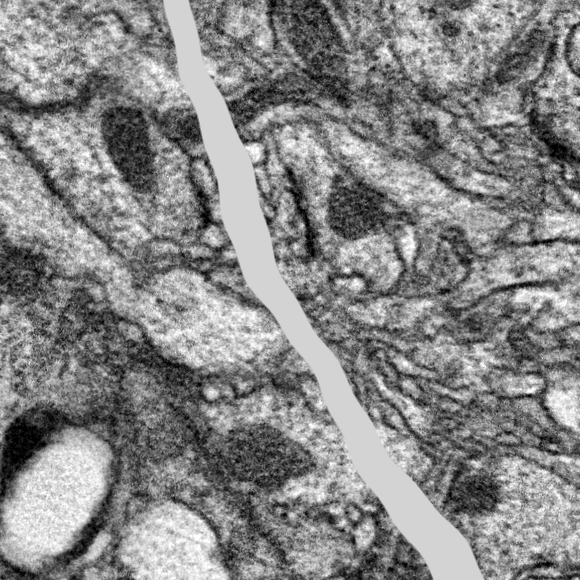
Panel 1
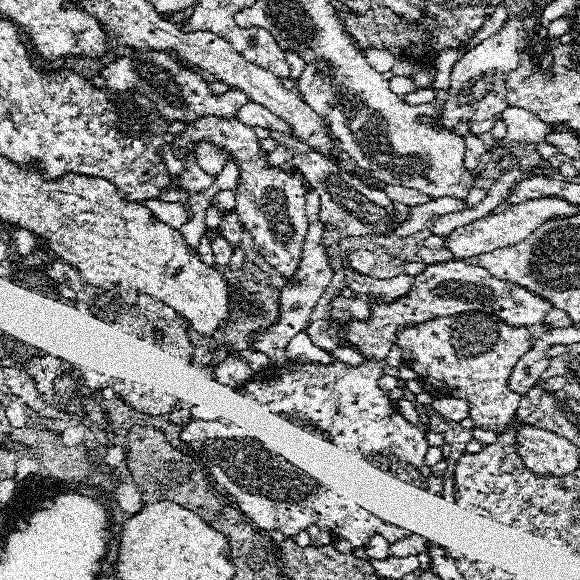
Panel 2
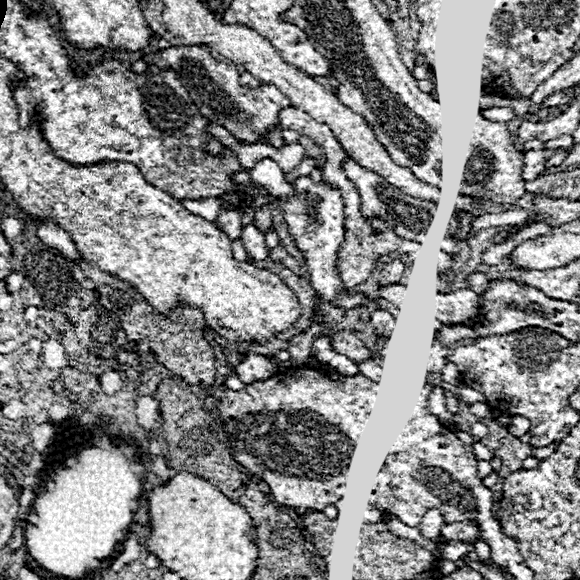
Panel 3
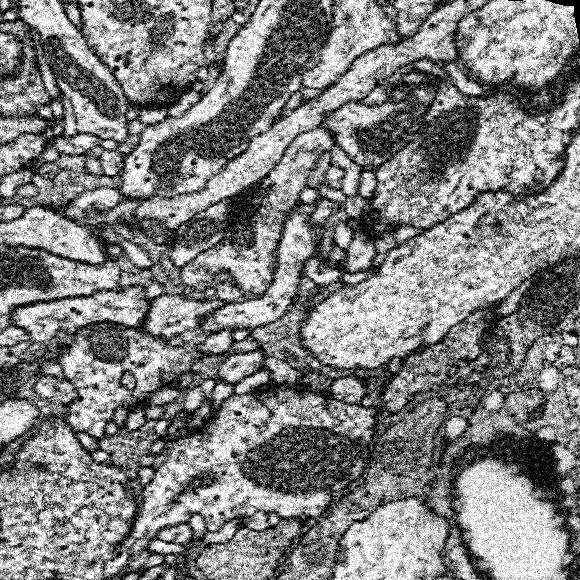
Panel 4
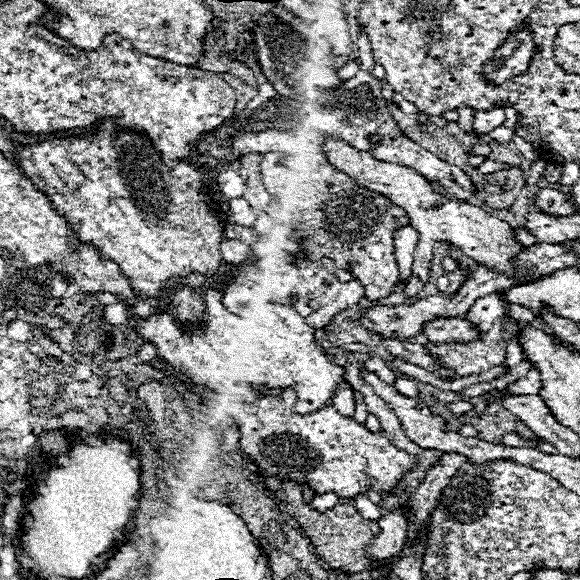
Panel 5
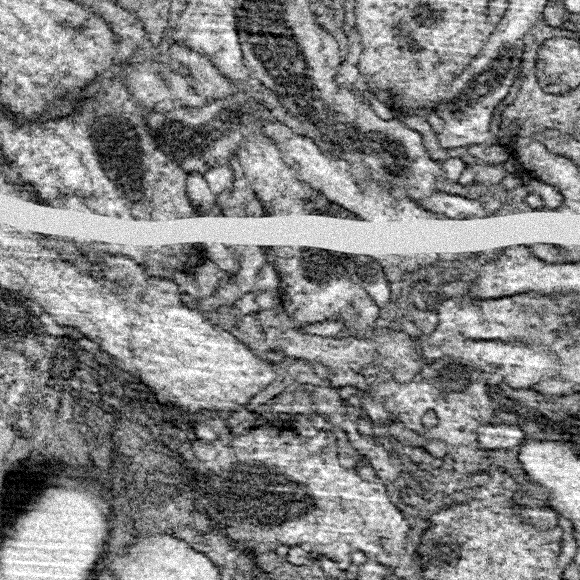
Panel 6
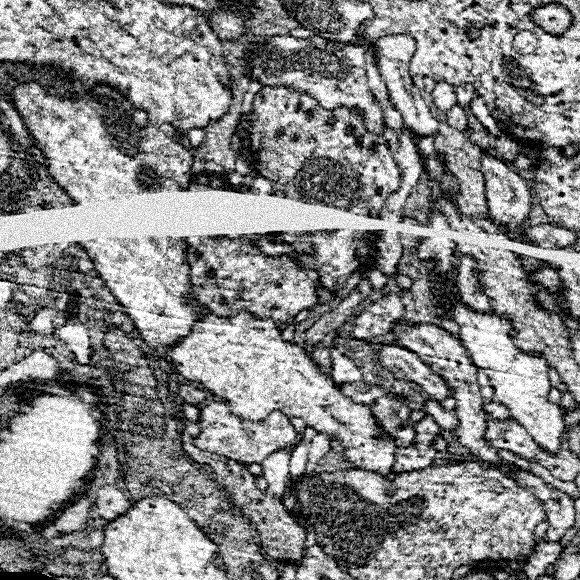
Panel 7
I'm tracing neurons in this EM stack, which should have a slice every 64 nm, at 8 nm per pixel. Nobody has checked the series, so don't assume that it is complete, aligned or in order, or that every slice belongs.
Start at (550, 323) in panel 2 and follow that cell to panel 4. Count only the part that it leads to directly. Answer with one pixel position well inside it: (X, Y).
(9, 337)

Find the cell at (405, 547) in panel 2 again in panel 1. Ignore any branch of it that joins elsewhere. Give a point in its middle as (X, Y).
(366, 530)

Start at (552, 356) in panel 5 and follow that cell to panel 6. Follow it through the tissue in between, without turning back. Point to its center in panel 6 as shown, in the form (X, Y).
(569, 481)

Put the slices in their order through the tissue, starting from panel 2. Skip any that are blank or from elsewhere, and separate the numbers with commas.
2, 3, 4, 6, 1, 5, 7

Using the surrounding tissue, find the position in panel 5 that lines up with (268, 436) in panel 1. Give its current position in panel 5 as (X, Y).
(291, 432)

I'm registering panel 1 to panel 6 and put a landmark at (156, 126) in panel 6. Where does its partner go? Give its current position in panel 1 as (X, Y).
(163, 114)

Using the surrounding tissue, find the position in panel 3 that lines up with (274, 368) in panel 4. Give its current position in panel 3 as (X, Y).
(331, 354)

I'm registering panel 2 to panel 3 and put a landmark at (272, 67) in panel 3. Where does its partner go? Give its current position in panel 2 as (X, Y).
(236, 69)

